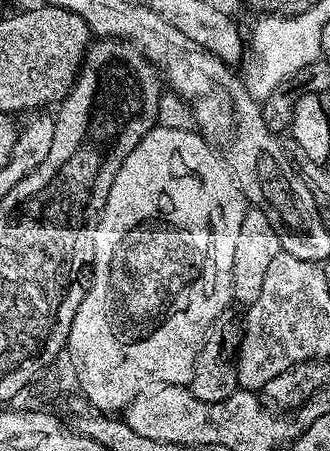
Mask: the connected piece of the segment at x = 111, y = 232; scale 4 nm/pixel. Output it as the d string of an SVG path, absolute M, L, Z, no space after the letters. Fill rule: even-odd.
M160 126L153 127L148 134L139 142L139 146L135 146L135 150L131 150L131 154L127 154L127 158L123 162L123 166L119 166L119 174L115 174L115 182L111 182L111 194L107 194L107 202L101 211L101 217L97 219L97 228L93 232L93 258L91 261L91 269L93 268L93 281L88 281L85 297L79 302L79 310L75 314L75 318L71 322L71 330L65 344L73 344L73 364L77 364L77 372L81 372L81 384L85 384L84 390L80 393L84 399L89 399L94 404L96 411L101 414L117 414L126 408L140 392L147 392L154 386L162 384L179 384L188 385L189 380L193 376L193 371L197 365L197 356L201 353L201 347L205 341L205 335L209 332L209 328L215 322L215 318L226 315L227 309L233 304L233 295L231 294L231 266L235 266L235 241L239 234L239 226L243 223L243 214L247 207L247 201L242 196L239 186L233 180L233 173L225 167L225 161L213 149L209 143L196 131L187 129L167 129Z

